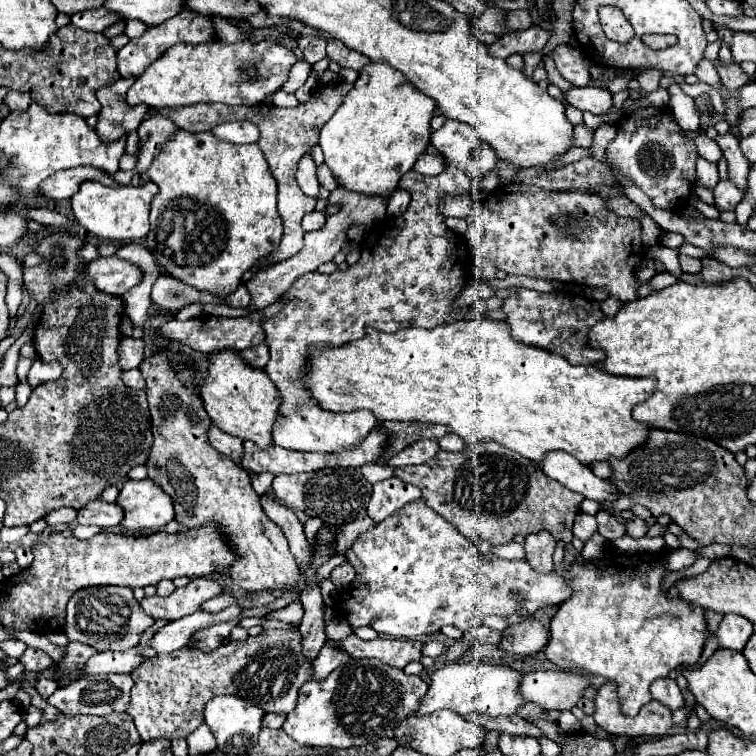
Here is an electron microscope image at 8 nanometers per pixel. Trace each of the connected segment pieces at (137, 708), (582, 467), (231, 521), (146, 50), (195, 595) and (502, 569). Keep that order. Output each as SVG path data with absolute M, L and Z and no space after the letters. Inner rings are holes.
M264 630L256 638L246 638L240 642L230 640L210 654L204 654L186 646L172 654L158 654L156 658L148 658L142 666L138 666L132 672L134 688L130 692L130 704L126 710L132 716L144 742L152 738L170 738L170 740L186 738L204 722L204 706L214 696L234 694L260 706L264 712L288 714L296 706L296 696L300 686L310 678L312 678L312 664L308 664L306 658L302 656L300 634L290 630Z
M550 452L540 462L540 466L544 468L546 476L558 480L574 492L580 492L584 498L604 502L614 500L614 496L618 496L618 492L614 492L614 486L608 480L594 476L594 472L586 464L578 462L566 452Z
M154 352L144 358L140 372L146 380L154 434L154 444L146 462L148 478L152 478L172 498L176 522L188 530L208 522L218 522L220 532L238 556L238 560L230 564L230 576L246 592L254 594L286 586L294 588L298 584L300 568L288 548L288 540L262 512L260 496L250 486L250 476L228 456L210 446L208 430L212 420L206 414L200 396L174 376L174 368L170 368L170 362L166 362L162 352Z
M184 10L180 14L176 14L174 18L162 22L156 28L148 28L140 38L130 40L124 48L118 50L118 72L128 78L128 76L138 76L142 74L154 60L158 60L170 46L178 44L178 42L188 42L188 44L202 44L202 42L210 42L214 40L214 26L212 20L208 16L196 14L192 10Z
M196 578L184 588L176 588L170 596L162 598L158 594L144 596L140 600L146 614L150 614L154 620L166 618L166 620L178 620L182 616L188 616L200 608L202 602L214 598L220 594L220 586L210 578Z
M422 498L396 510L376 528L360 534L352 544L352 550L362 564L362 572L348 588L338 590L336 602L344 620L354 630L358 626L370 626L378 634L408 640L430 636L448 624L466 632L480 626L486 616L532 616L546 606L562 604L572 594L568 572L558 574L556 570L552 570L550 574L538 574L526 560L502 560L492 552L482 554L472 540L466 540L466 536L456 532L450 522L446 522L434 510L426 508L426 504L422 504Z

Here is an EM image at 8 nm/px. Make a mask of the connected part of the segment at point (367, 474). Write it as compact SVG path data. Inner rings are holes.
M374 462L374 464L364 464L364 466L360 466L360 472L362 472L362 476L364 476L368 482L372 482L372 484L394 476L392 468L390 468L390 466L386 466L386 464L380 464L380 462Z

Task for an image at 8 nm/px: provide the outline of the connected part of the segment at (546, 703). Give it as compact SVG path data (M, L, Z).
M538 670L524 676L520 692L526 702L536 702L544 710L570 710L584 696L590 682L582 674L562 670Z

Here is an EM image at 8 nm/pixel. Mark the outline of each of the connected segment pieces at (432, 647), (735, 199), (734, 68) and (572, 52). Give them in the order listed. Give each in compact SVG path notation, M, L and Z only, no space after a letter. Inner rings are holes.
M430 640L422 648L422 654L432 656L432 658L438 658L442 652L446 652L446 646L444 646L444 642L438 642L438 640Z
M730 180L716 184L714 188L714 206L718 208L718 212L726 212L726 210L734 210L736 204L744 198L744 192L740 188L736 188Z
M714 60L714 66L716 66L716 72L720 76L720 82L724 84L724 88L728 92L738 92L738 88L748 84L748 80L750 80L750 76L744 74L740 64L736 64L736 62L722 64L720 60Z
M560 44L552 50L552 58L554 58L560 74L572 86L588 86L590 84L590 72L588 72L590 62L580 48L570 48L566 44Z

